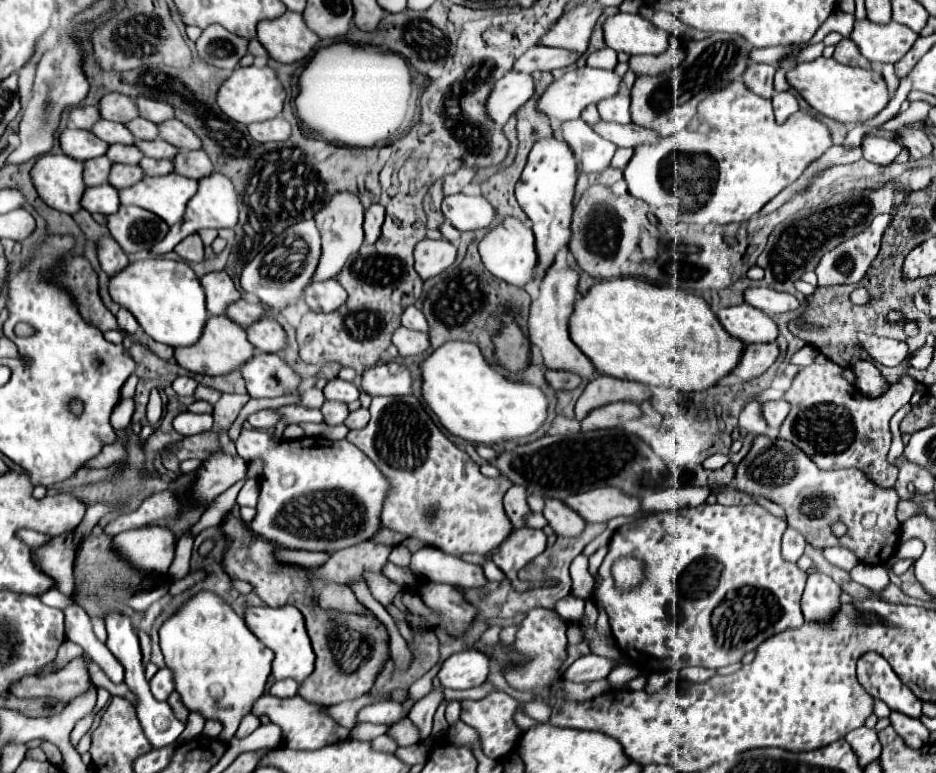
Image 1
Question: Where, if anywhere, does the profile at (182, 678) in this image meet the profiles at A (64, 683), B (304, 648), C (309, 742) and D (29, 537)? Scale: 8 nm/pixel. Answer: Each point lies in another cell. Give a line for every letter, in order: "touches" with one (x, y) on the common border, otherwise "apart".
A: apart
B: touches (260, 642)
C: touches (254, 701)
D: apart

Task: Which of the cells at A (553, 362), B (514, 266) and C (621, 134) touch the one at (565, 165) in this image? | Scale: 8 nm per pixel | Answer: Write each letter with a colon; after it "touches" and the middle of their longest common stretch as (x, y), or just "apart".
A: touches (546, 269)
B: touches (536, 249)
C: apart

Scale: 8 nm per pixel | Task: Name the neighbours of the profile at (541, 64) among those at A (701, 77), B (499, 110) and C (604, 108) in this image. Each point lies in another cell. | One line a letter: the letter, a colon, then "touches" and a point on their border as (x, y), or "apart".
A: apart
B: touches (522, 71)
C: apart

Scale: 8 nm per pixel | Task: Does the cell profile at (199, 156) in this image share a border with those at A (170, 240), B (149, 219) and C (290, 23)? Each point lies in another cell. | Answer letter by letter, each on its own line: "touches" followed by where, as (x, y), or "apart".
A: touches (207, 176)
B: apart
C: apart

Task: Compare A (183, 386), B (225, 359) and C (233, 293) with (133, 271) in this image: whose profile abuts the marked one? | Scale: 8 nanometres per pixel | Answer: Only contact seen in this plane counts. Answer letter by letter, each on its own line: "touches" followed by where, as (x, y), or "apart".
A: apart
B: touches (198, 339)
C: touches (205, 296)

